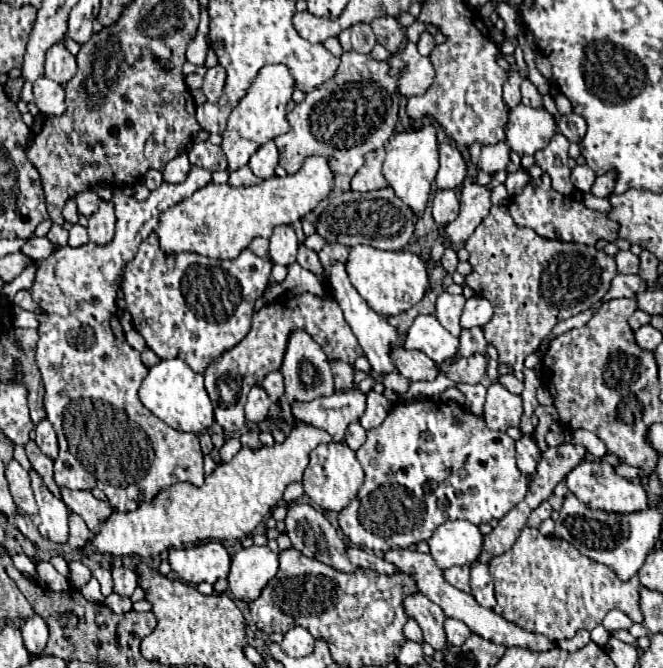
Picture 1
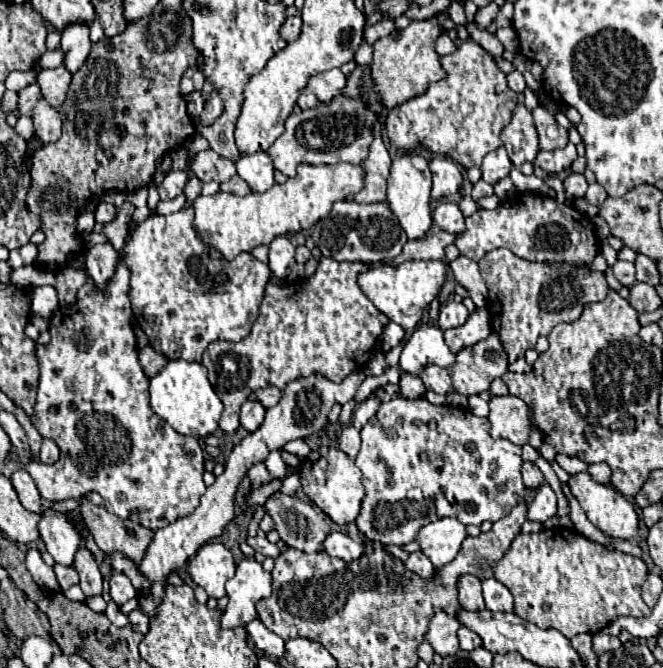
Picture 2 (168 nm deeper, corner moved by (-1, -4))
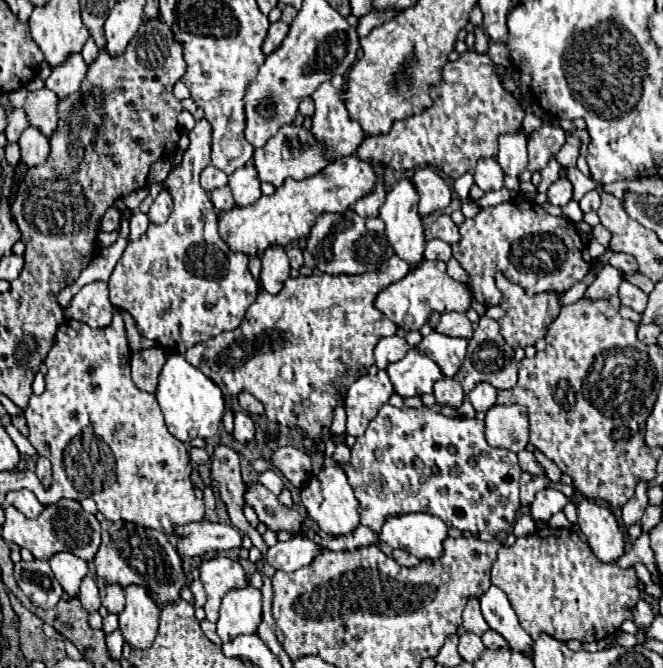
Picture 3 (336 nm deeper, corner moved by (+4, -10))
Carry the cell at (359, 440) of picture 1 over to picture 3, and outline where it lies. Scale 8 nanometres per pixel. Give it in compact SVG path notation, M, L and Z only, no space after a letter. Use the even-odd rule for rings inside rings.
M337 443L335 453L333 453L333 459L335 459L339 465L347 465L347 463L349 463L349 459L351 459L351 449L347 447L347 443Z

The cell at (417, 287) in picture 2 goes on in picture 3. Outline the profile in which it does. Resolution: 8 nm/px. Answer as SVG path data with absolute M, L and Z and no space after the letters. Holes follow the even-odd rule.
M421 261L403 279L399 279L397 283L391 283L383 291L379 291L373 305L383 315L387 315L397 327L401 327L403 331L411 331L411 329L419 331L427 323L431 311L439 311L439 313L459 311L459 313L465 313L471 305L471 293L467 291L467 287L463 283L453 281L447 275L447 269L445 269L443 261Z

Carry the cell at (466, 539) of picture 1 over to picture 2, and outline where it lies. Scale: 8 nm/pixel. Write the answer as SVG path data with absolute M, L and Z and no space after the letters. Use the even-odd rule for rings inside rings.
M442 517L434 523L420 527L416 535L416 543L422 553L432 561L436 569L450 563L466 539L466 527L454 517Z

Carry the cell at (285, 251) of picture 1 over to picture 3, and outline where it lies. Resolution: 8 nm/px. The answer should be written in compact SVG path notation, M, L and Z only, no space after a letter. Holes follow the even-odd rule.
M269 247L263 255L261 255L261 261L263 261L263 269L261 269L261 285L265 287L265 291L269 293L279 293L285 279L289 279L289 259L287 259L287 253L283 251L283 247Z

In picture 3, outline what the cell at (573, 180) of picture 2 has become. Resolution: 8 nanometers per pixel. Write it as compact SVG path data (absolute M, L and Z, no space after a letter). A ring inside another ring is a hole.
M567 177L557 179L557 181L549 187L547 197L549 197L549 201L551 201L553 205L563 207L563 205L565 205L567 201L571 201L571 197L573 197L573 185L571 185L571 181L569 181Z

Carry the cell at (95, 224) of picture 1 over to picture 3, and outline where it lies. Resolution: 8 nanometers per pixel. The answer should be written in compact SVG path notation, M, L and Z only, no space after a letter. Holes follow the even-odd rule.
M95 281L85 285L63 311L67 319L77 319L91 327L107 327L113 317L107 281Z

